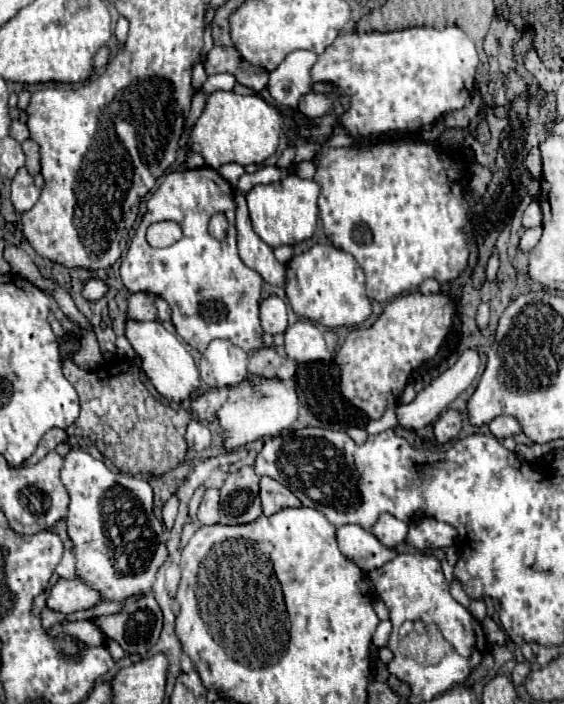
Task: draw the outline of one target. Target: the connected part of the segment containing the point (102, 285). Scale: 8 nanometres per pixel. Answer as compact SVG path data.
M92 277L92 279L84 281L84 285L82 285L82 297L88 299L88 301L98 301L98 299L106 297L108 289L110 287L106 285L106 281L102 281L98 277Z

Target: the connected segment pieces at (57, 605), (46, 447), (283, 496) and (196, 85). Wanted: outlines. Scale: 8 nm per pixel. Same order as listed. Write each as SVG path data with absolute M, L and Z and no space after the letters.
M58 579L48 593L46 607L58 613L74 613L82 609L92 609L94 605L100 603L100 599L100 593L92 591L78 579Z
M50 429L44 437L42 437L42 441L40 441L40 445L38 445L38 449L34 451L34 455L30 457L30 461L24 461L22 463L22 467L30 467L30 465L36 465L46 453L50 453L58 443L62 443L62 441L66 441L66 431L64 429Z
M270 477L260 479L260 501L262 501L264 515L274 515L276 511L280 511L284 507L302 505L292 491L288 491L284 485L280 485L278 481L274 481Z
M202 57L202 63L192 71L192 89L194 89L194 93L196 91L200 91L200 87L204 85L204 81L206 81L206 73L204 73L204 59L206 57Z

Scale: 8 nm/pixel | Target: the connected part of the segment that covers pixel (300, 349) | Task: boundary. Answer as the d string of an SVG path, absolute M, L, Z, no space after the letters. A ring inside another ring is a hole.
M298 321L286 329L286 353L298 363L328 361L332 355L326 349L324 333L312 321Z

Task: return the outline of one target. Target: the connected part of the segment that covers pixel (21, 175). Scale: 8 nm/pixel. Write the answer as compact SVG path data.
M26 167L18 169L16 177L12 179L12 187L10 187L10 199L16 207L16 211L24 213L24 211L32 209L36 205L38 197L40 197L40 189L34 185L34 179L26 171Z

